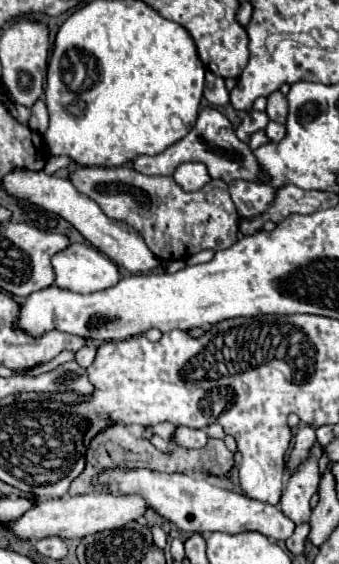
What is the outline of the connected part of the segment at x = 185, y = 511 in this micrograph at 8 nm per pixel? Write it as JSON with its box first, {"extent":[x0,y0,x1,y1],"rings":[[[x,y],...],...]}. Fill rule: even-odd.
{"extent":[96,467,296,541],"rings":[[[114,467],[114,469],[102,469],[98,473],[96,481],[108,493],[144,497],[144,501],[150,509],[154,509],[160,517],[168,519],[178,529],[188,531],[188,533],[258,531],[258,533],[272,537],[276,541],[286,541],[296,527],[274,505],[250,499],[250,497],[246,497],[242,493],[234,493],[230,489],[222,489],[214,481],[206,479],[206,475],[160,473],[160,471],[152,471],[152,469],[120,469],[120,467]]]}

